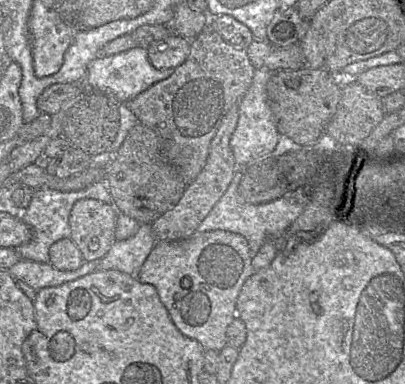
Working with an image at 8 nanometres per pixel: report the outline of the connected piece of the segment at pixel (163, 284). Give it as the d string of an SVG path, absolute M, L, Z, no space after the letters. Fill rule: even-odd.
M195 232L179 241L157 241L137 279L155 287L175 327L196 340L204 350L220 351L227 345L226 330L236 317L236 302L245 281L255 273L247 240L235 233Z

